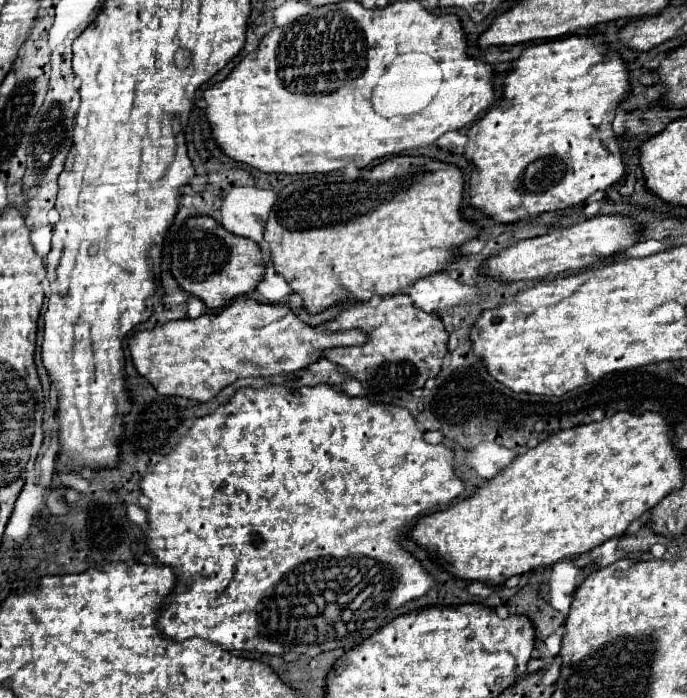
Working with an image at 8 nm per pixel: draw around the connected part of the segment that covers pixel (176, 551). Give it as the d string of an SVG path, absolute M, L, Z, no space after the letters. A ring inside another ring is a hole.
M273 384L257 390L241 388L227 404L219 406L207 416L197 418L179 444L165 454L157 466L143 474L139 488L149 498L145 544L155 560L159 558L161 564L173 568L175 576L185 588L183 594L163 600L159 620L155 624L163 636L175 642L197 636L219 644L227 652L251 650L273 656L297 652L317 656L335 648L353 648L367 636L375 634L387 622L387 614L391 610L401 608L413 598L421 598L431 586L435 586L435 580L423 570L423 566L399 546L399 536L407 534L425 510L445 506L455 500L463 492L463 480L455 476L453 452L443 444L427 444L409 410L391 404L373 404L367 398L351 398L327 384L303 388Z

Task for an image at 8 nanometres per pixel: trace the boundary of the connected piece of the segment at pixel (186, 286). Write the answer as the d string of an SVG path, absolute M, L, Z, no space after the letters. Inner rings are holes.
M197 214L187 218L181 228L167 234L163 246L169 248L169 272L173 274L173 278L187 294L197 296L211 310L223 308L243 294L251 294L257 282L261 282L265 270L259 244L227 232L211 216Z

